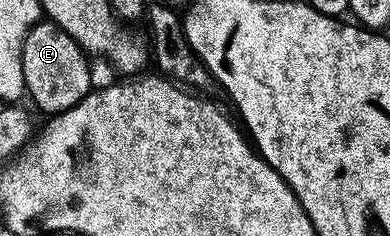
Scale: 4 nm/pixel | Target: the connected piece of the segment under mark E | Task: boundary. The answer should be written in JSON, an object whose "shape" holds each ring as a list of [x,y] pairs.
{"shape":[[[41,21],[33,25],[26,33],[24,44],[22,45],[22,77],[24,78],[24,89],[27,98],[32,98],[32,103],[40,111],[45,111],[45,116],[51,117],[61,115],[63,111],[74,109],[78,101],[87,97],[89,91],[93,90],[92,67],[89,56],[56,23],[51,21]]]}

